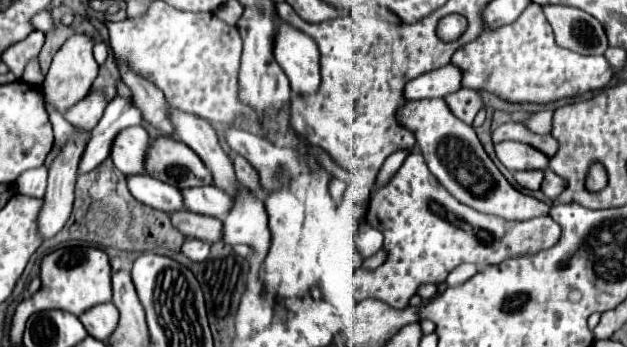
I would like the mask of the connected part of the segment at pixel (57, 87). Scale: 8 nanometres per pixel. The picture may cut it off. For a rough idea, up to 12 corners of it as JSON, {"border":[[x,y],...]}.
{"border":[[70,36],[42,84],[58,112],[88,94],[92,40]]}

